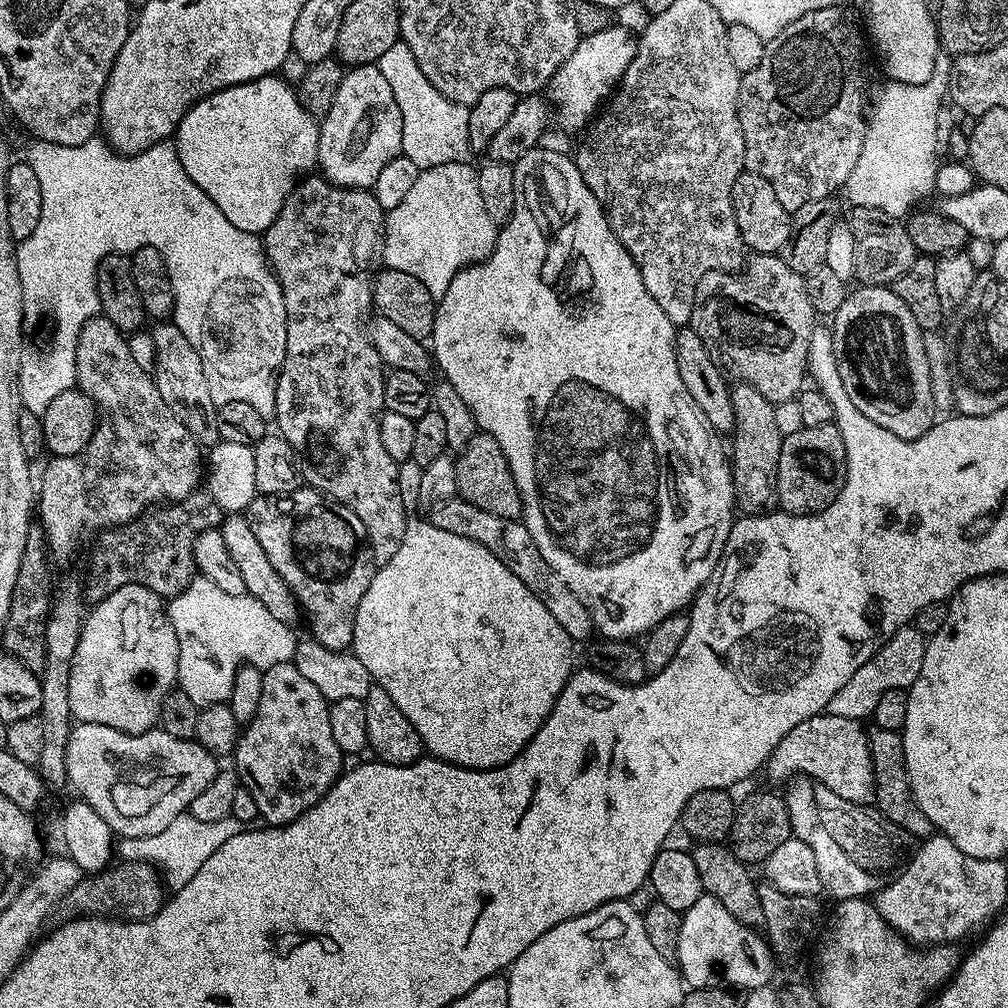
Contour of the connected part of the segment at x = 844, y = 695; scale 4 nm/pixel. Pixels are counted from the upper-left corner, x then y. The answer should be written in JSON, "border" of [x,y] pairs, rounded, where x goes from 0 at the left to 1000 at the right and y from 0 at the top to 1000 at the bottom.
{"border":[[[905,621],[895,623],[886,631],[880,632],[876,641],[858,659],[851,661],[847,669],[843,669],[843,677],[839,677],[839,681],[835,681],[835,685],[831,685],[827,692],[823,692],[820,709],[856,715],[864,711],[867,700],[871,700],[871,695],[875,688],[879,688],[879,685],[904,683],[911,673],[911,665],[915,665],[918,638],[917,628],[910,627]]]}

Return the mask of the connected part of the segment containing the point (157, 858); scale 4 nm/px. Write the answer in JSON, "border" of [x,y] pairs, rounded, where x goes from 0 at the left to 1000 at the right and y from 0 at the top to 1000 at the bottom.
{"border":[[[184,808],[173,812],[173,815],[169,819],[165,819],[165,823],[161,823],[161,827],[120,832],[117,837],[117,845],[118,848],[119,845],[123,848],[120,850],[124,854],[144,853],[146,857],[154,859],[161,866],[162,876],[168,882],[174,883],[185,879],[185,875],[188,875],[188,871],[192,871],[192,867],[196,867],[196,863],[200,863],[200,855],[204,855],[204,851],[208,851],[208,847],[212,847],[212,843],[216,843],[216,839],[220,839],[220,835],[232,831],[232,827],[236,827],[238,824],[240,824],[240,818],[230,809],[216,812],[216,815],[196,815],[196,812]]]}

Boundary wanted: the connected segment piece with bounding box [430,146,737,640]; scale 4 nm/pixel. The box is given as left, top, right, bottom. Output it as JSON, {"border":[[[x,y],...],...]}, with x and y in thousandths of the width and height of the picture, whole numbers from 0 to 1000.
{"border":[[[533,145],[522,153],[518,153],[518,157],[512,160],[508,168],[512,203],[506,212],[506,216],[493,229],[492,243],[488,251],[481,258],[476,259],[475,262],[466,262],[460,266],[448,277],[446,284],[442,284],[442,292],[436,295],[427,334],[427,348],[431,354],[431,361],[435,369],[437,365],[436,372],[444,377],[446,382],[450,383],[450,387],[454,387],[458,399],[462,399],[462,403],[466,403],[466,407],[472,416],[473,426],[478,429],[485,429],[494,438],[494,442],[498,442],[498,450],[502,450],[502,458],[506,458],[506,466],[510,470],[510,478],[514,482],[518,494],[518,502],[520,503],[518,518],[522,522],[522,526],[526,526],[526,534],[530,534],[530,542],[534,542],[538,554],[542,554],[542,558],[546,558],[546,565],[550,565],[550,569],[554,569],[554,573],[558,573],[558,577],[562,577],[562,581],[565,581],[565,585],[569,585],[569,589],[573,589],[573,597],[577,597],[577,601],[581,601],[581,605],[585,605],[585,613],[590,626],[595,627],[596,632],[605,635],[627,635],[628,633],[638,632],[649,621],[653,621],[653,617],[678,608],[686,600],[690,588],[694,586],[694,582],[702,576],[704,569],[708,569],[715,552],[718,551],[718,543],[726,525],[728,509],[731,507],[730,487],[726,477],[726,462],[723,453],[720,451],[719,441],[718,444],[714,441],[715,434],[704,423],[704,419],[700,419],[700,411],[696,411],[696,407],[692,407],[688,395],[685,395],[685,390],[682,389],[681,382],[677,379],[677,371],[673,371],[673,355],[671,354],[672,322],[667,321],[665,315],[661,315],[657,304],[653,304],[653,300],[649,300],[649,296],[645,296],[645,288],[641,288],[641,280],[637,280],[634,264],[629,260],[629,256],[625,256],[621,244],[617,244],[617,240],[609,232],[609,228],[603,219],[603,213],[600,212],[599,206],[593,200],[593,196],[589,196],[585,185],[581,185],[570,158],[566,154],[559,155],[558,152],[551,151],[548,147],[540,146]]]}

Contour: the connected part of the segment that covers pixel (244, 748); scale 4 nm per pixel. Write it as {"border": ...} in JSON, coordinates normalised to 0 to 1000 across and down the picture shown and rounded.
{"border":[[[292,657],[268,661],[261,664],[261,670],[260,692],[257,693],[255,707],[250,715],[241,719],[234,736],[232,765],[238,771],[238,780],[248,784],[252,791],[257,813],[266,819],[281,819],[311,802],[329,783],[339,766],[339,747],[327,725],[327,695],[319,688],[319,685],[315,685],[315,681],[311,681],[297,667]]]}

